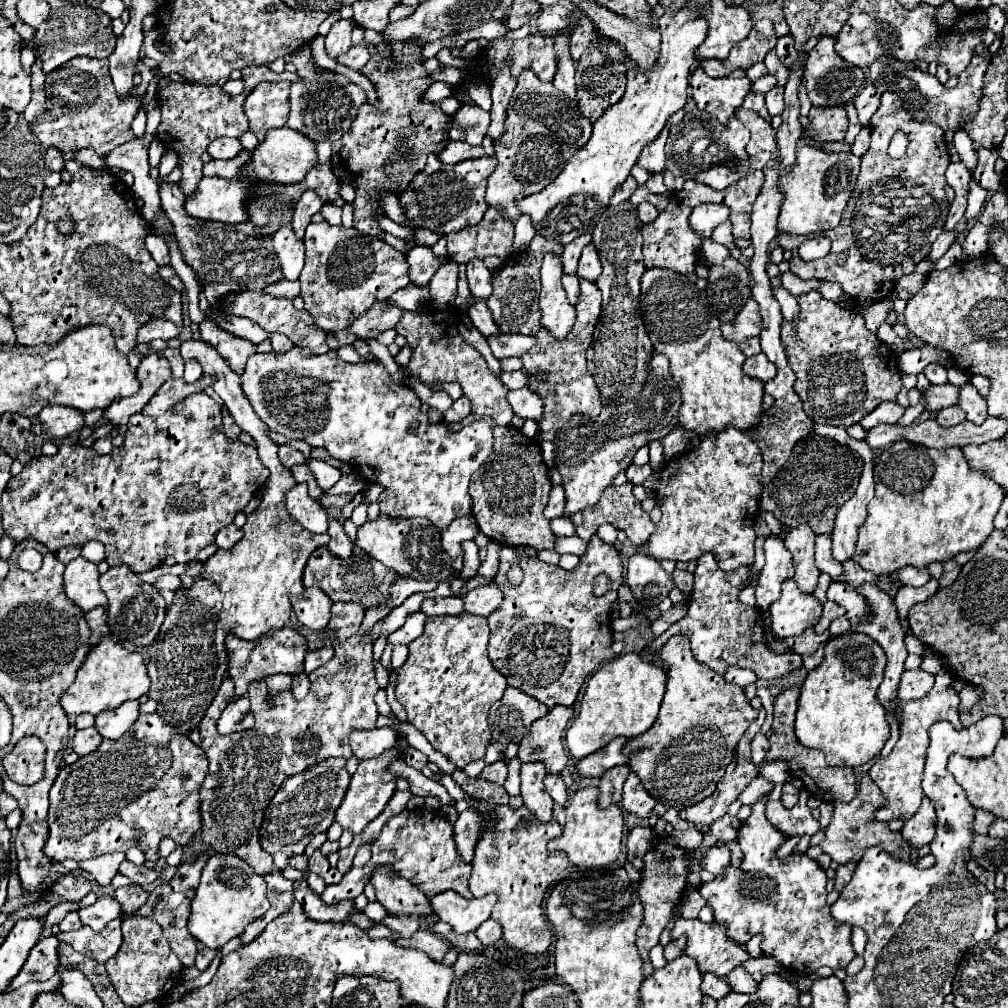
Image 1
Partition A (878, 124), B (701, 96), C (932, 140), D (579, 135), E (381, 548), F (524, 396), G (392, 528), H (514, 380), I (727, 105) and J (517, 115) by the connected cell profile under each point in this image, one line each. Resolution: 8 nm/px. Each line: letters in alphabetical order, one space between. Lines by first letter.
A C
B I
D J
E G
F
H

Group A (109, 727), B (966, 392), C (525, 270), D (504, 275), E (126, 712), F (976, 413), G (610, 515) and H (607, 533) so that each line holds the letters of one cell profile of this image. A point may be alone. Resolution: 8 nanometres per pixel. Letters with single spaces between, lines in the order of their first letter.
A E
B F
C D
G
H

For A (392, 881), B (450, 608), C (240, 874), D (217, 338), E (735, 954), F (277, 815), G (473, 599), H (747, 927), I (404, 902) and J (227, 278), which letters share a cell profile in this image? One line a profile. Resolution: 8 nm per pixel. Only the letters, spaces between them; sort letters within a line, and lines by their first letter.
A I
B
C
D
E
F
G
H
J

